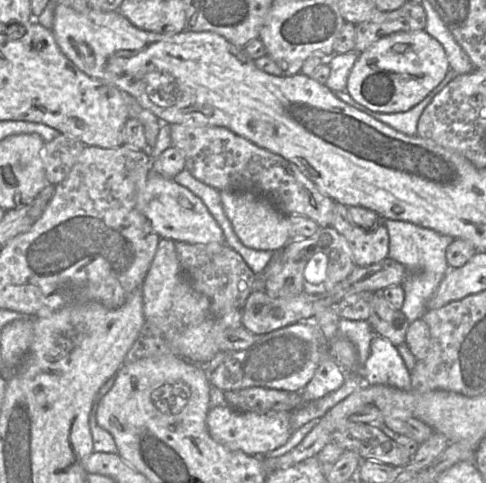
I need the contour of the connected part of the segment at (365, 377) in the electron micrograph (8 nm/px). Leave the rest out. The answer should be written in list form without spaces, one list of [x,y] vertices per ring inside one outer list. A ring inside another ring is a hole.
[[[378,335],[374,336],[369,356],[357,375],[366,385],[379,384],[410,390],[411,373],[398,348],[387,338]]]

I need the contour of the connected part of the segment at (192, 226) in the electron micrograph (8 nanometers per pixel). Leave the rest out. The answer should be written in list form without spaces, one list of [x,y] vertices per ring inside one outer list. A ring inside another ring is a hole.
[[[150,170],[138,196],[138,207],[161,237],[190,244],[224,243],[223,231],[205,204],[186,187]]]

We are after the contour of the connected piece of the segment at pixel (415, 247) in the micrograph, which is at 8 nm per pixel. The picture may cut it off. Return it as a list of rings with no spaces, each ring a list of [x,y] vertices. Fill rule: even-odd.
[[[383,219],[382,223],[389,235],[388,257],[407,269],[407,276],[401,284],[404,290],[404,302],[400,310],[411,323],[426,312],[427,303],[450,269],[445,253],[454,238],[407,221]]]

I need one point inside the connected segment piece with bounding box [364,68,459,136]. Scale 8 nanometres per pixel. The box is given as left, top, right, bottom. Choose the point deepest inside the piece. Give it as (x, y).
(406, 122)

